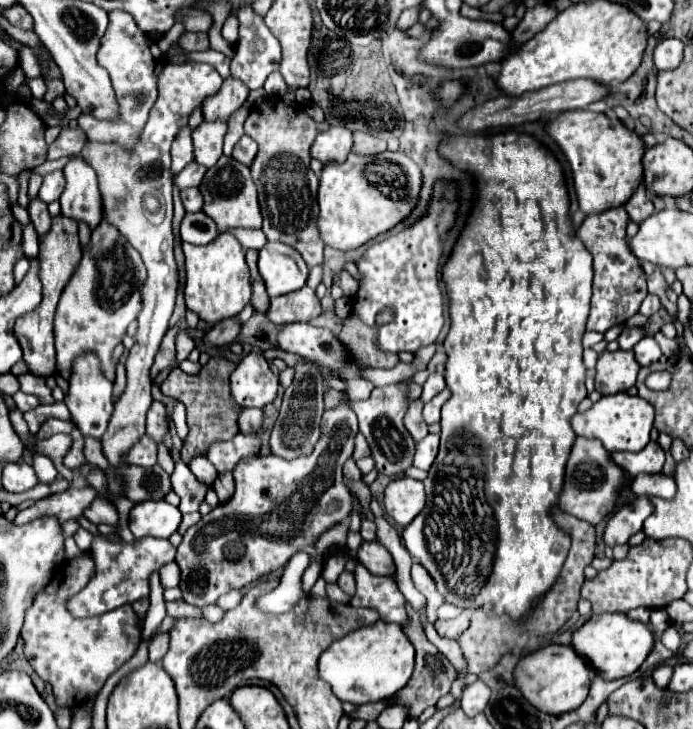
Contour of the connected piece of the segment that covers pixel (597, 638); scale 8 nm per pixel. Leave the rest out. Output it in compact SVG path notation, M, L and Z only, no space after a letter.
M624 613L592 615L574 635L572 647L594 667L604 679L620 679L636 673L648 653L654 649L654 633L646 623L626 617Z

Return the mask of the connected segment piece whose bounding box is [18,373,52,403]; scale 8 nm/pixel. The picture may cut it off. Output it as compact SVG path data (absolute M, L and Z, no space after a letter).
M24 373L24 375L18 377L18 381L20 381L20 389L22 389L24 393L34 393L34 395L38 395L44 403L52 403L52 391L46 387L44 379L36 379L34 375Z

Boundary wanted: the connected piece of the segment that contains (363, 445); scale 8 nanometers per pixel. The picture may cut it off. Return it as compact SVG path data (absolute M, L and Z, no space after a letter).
M362 433L356 435L356 447L354 447L354 455L352 455L352 457L354 457L354 459L370 457L370 447L368 447L368 443L366 443L366 439L364 439Z

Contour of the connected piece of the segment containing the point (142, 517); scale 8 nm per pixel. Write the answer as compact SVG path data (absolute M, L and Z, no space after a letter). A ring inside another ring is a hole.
M142 501L132 507L128 523L134 537L162 537L168 539L180 525L182 513L178 507L160 501Z

